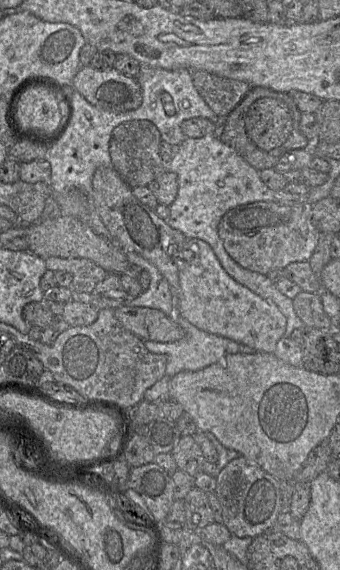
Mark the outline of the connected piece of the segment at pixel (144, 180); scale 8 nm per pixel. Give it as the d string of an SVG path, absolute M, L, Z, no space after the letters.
M147 120L126 121L113 129L109 145L112 167L130 188L147 186L166 169L159 154L161 141L156 126Z

